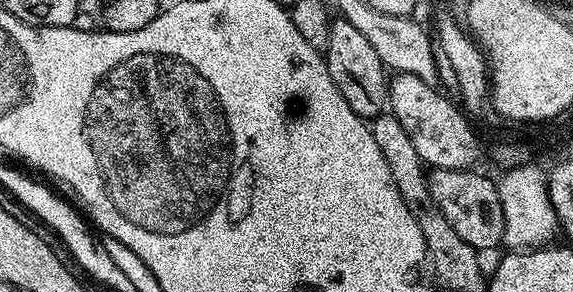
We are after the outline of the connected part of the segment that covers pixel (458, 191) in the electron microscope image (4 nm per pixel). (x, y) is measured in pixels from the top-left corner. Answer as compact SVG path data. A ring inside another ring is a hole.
M436 167L427 176L429 193L437 209L453 225L453 233L480 253L491 251L503 243L505 221L501 209L501 197L496 180L487 175L478 175L478 170L443 169Z

